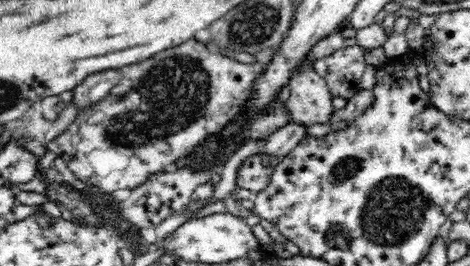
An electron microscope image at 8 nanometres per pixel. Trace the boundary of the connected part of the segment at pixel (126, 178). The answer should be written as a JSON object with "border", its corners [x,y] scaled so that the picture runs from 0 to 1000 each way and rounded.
{"border":[[[430,139],[419,154],[402,147],[389,169],[317,214],[313,229],[253,259],[262,282],[257,312],[245,320],[219,380],[168,414],[145,481],[98,545],[104,568],[138,605],[187,714],[209,703],[223,726],[238,726],[249,711],[287,711],[317,665],[366,632],[385,590],[406,583],[432,523],[466,500],[466,485],[474,485],[500,425],[509,425],[534,350],[543,289],[560,259],[564,244],[551,233],[504,233],[500,218],[453,188]]]}

